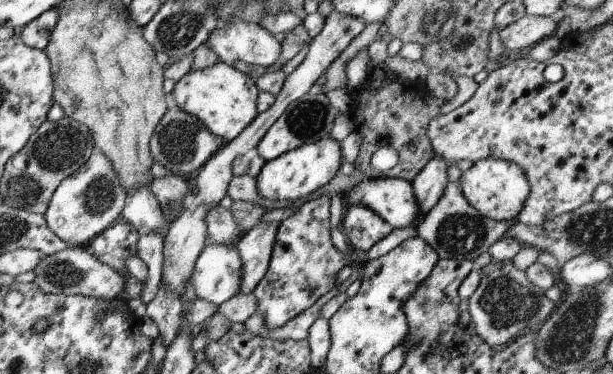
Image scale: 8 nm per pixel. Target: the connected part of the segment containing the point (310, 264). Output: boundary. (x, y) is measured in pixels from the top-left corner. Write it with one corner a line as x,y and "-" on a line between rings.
322,195
300,205
292,215
278,223
273,242
273,251
268,261
265,275
254,287
252,293
256,299
256,313
259,313
267,329
277,329
295,315
311,307
319,297
325,295
337,285
337,273
344,266
351,265
349,255
335,249
329,234
329,196

